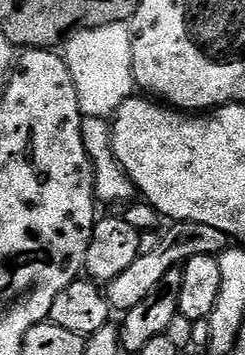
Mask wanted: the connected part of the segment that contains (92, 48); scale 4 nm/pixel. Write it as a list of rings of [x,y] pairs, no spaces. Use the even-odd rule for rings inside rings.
[[[112,22],[99,28],[77,30],[64,43],[63,57],[71,72],[71,80],[75,80],[75,92],[79,96],[81,113],[86,119],[108,119],[128,98],[134,97],[132,39],[132,29],[126,23]]]

